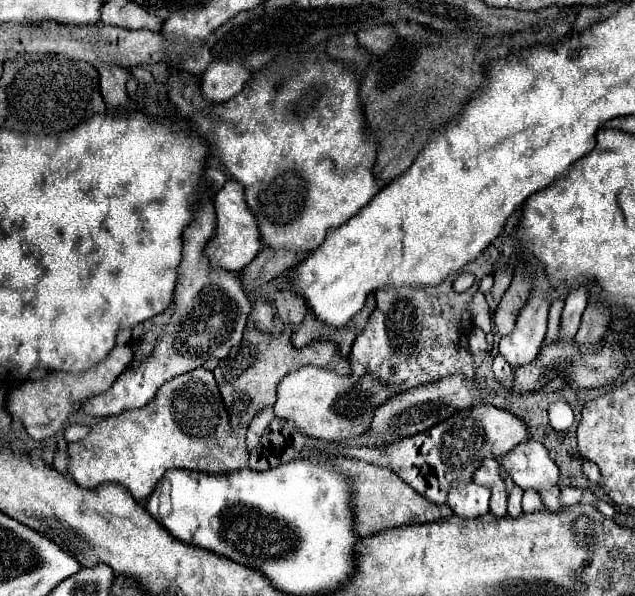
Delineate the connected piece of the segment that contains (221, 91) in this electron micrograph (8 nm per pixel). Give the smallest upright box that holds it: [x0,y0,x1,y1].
[201,62,251,102]

